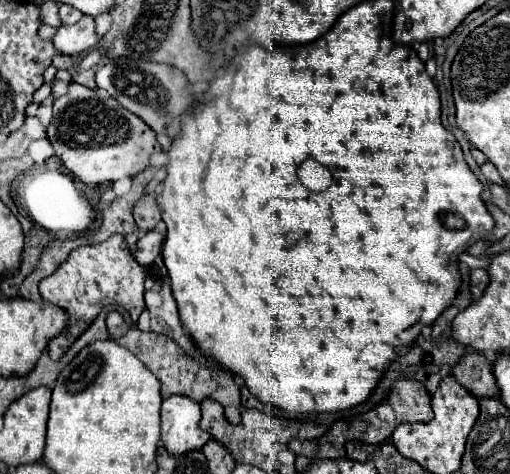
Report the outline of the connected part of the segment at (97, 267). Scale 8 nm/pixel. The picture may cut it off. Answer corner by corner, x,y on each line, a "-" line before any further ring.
119,234
111,236
103,244
81,246
73,250
67,262
61,264
55,274
51,274
39,284
41,298
63,308
69,314
65,330
49,342
51,360
57,362
69,350
69,346
91,326
91,322
97,318
101,308
107,304
119,304
131,314
131,320
137,322
139,314
145,310
143,282
145,282
145,274

